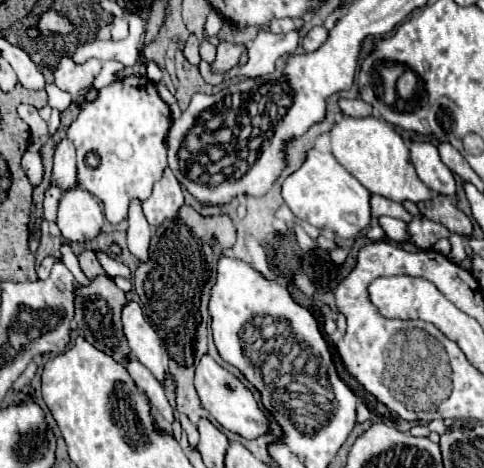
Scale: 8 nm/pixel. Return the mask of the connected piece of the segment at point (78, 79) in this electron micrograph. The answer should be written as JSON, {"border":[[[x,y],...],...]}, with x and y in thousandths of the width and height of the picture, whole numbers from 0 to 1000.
{"border":[[[126,118],[122,122],[122,139],[110,152],[114,160],[114,182],[147,203],[159,203],[171,186],[188,182],[192,169],[205,160],[209,152],[209,130],[200,126],[184,126],[171,139],[155,135],[147,118]]]}

